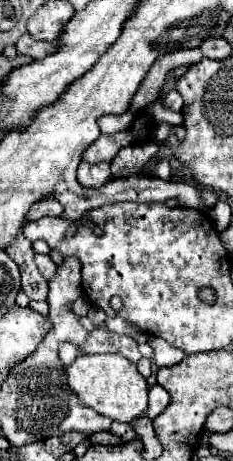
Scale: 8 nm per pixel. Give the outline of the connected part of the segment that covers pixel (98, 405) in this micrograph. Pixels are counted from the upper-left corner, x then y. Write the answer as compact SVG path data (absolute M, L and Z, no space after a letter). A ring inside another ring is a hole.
M78 355L74 363L66 367L68 385L78 395L80 403L92 407L100 415L110 417L112 421L130 423L132 419L144 415L148 405L148 385L146 379L138 373L136 365L126 357L110 355Z

